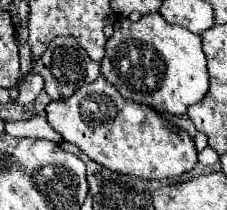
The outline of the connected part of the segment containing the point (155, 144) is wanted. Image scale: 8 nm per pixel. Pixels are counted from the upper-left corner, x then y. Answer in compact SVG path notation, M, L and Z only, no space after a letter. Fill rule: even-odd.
M103 75L91 85L77 89L71 97L51 101L45 115L49 125L65 141L77 145L95 163L123 175L133 173L133 177L141 179L169 179L197 165L195 141L187 131L173 125L155 109L121 97Z

